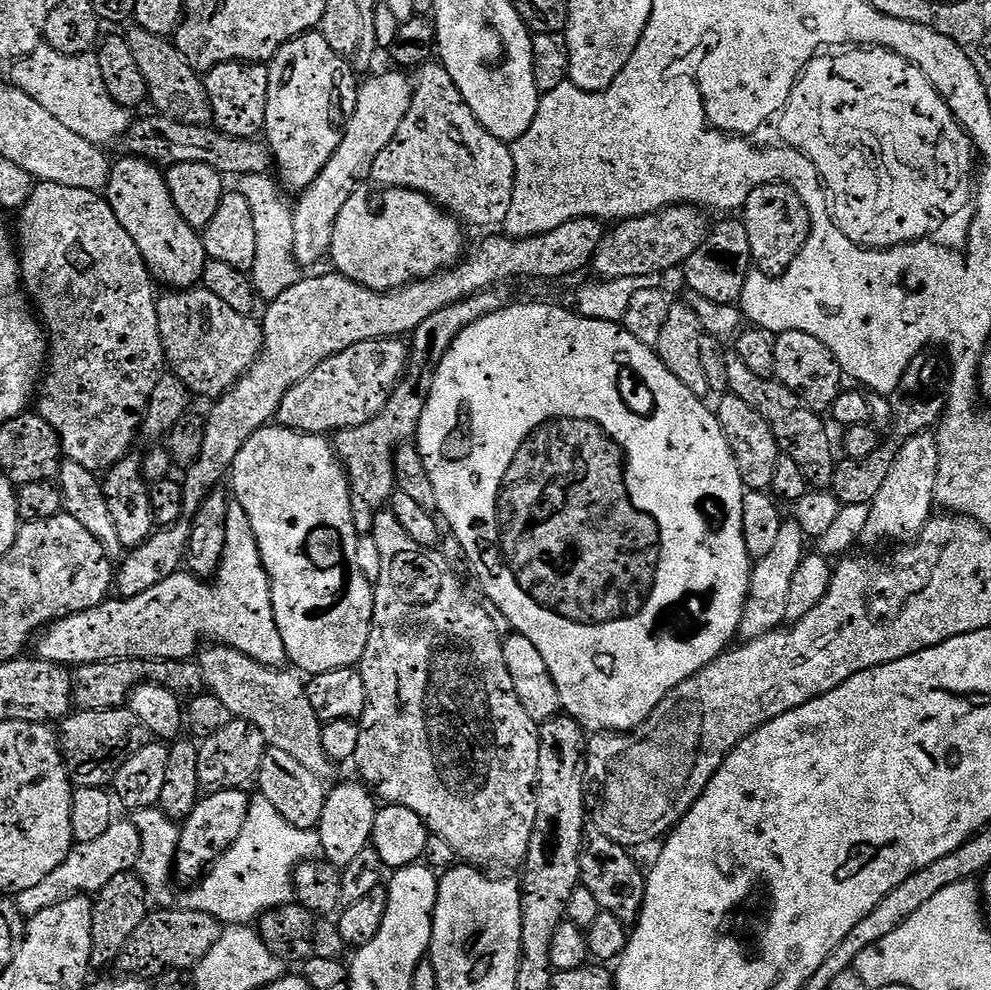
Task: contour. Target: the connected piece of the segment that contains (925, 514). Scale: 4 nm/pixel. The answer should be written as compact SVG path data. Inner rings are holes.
M921 434L903 441L890 474L886 474L886 482L882 482L882 490L878 490L868 505L870 519L864 527L863 543L884 544L893 540L893 545L900 546L919 540L920 533L934 515L937 482L938 446L935 435Z

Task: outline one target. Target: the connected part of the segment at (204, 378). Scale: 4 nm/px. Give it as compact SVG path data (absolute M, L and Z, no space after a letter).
M172 290L167 294L169 296L156 300L158 330L167 367L172 367L169 368L171 375L180 379L193 397L205 396L208 402L215 402L230 391L256 363L264 346L264 329L257 321L255 324L255 319L238 314L238 310L230 310L230 306L219 304L216 296L207 290Z

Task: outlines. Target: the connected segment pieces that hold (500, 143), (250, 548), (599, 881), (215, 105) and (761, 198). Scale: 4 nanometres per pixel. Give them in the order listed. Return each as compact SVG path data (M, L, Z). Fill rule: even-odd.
M425 62L420 65L415 76L416 81L414 81L414 87L417 88L418 98L420 98L420 102L422 102L422 134L420 134L420 136L414 136L414 116L411 116L411 114L407 112L402 118L402 122L406 122L406 124L400 124L398 126L398 130L392 135L392 141L390 141L386 147L378 153L376 159L373 160L370 169L371 179L373 181L376 179L377 182L380 183L377 185L383 186L384 188L408 188L411 192L420 192L421 195L427 196L436 207L444 209L449 216L463 222L465 225L473 224L476 228L488 228L491 224L496 224L496 226L503 225L506 214L510 214L510 202L514 194L514 178L516 177L511 147L509 147L505 141L494 138L481 126L478 122L478 118L474 118L470 106L466 106L466 102L458 90L458 86L454 86L454 82L450 78L450 74L444 69L443 64L439 62L433 62L433 64L431 64L431 62ZM438 170L440 170L440 176L444 174L444 170L448 170L448 172L446 172L446 186L444 186L442 178L438 178Z
M235 511L226 514L226 542L220 568L213 580L205 582L197 579L187 571L178 570L168 576L158 586L150 586L137 596L127 598L105 599L97 608L85 612L75 612L72 616L64 616L61 620L53 620L46 631L35 641L35 655L52 664L72 666L97 664L103 660L183 660L197 655L200 640L208 640L213 636L217 645L224 645L249 656L252 661L268 668L283 669L289 661L285 642L278 631L274 618L272 588L269 576L265 572L258 550L258 542L254 538L250 518L237 516Z
M595 830L589 831L584 838L580 851L580 884L594 898L598 898L601 910L614 914L625 926L635 925L640 919L640 911L644 906L645 873L640 873L638 865L632 861L632 856L625 845L606 838L606 834Z
M218 64L202 80L208 95L211 119L215 127L226 136L256 138L263 133L268 97L268 70L263 64Z
M789 184L758 186L758 190L754 190L746 198L742 209L742 223L750 238L753 265L758 268L760 265L759 271L764 274L771 271L770 266L784 268L791 264L794 249L808 239L808 233L814 227L802 198Z

